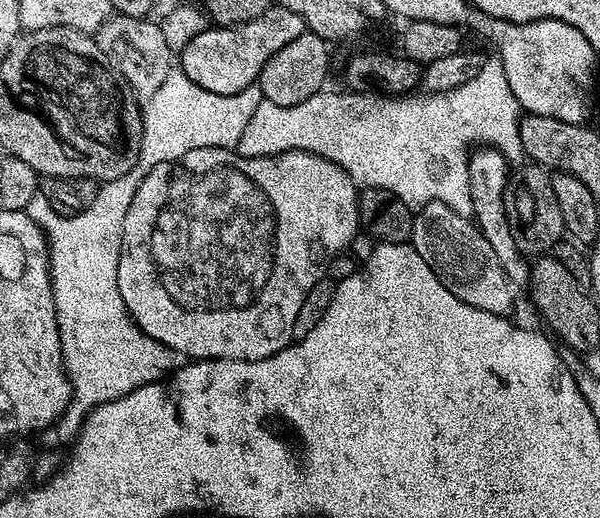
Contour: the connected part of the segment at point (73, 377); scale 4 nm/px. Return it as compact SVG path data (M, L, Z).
M171 69L168 80L160 84L156 96L152 96L152 100L145 103L146 115L140 118L142 143L138 153L138 163L127 174L111 182L101 183L95 202L70 217L62 217L57 214L43 196L36 196L31 200L28 207L30 219L45 234L50 247L50 283L54 297L54 311L60 332L62 363L72 391L72 400L62 413L62 417L58 419L53 428L41 435L44 445L64 445L65 447L73 443L78 437L78 431L82 429L83 422L86 421L86 415L105 407L118 398L128 396L128 392L136 388L163 381L171 371L182 369L184 355L145 334L130 317L124 300L120 296L118 265L120 264L124 216L128 216L128 208L132 204L132 196L136 196L136 188L140 188L140 184L152 168L165 162L173 164L196 148L237 147L240 132L244 132L248 120L252 120L252 112L256 112L256 108L260 108L263 101L262 90L256 84L235 94L217 94L200 88L200 84L192 84L192 80L188 80L188 76L183 74L181 69Z

